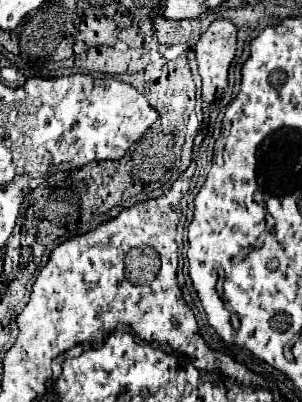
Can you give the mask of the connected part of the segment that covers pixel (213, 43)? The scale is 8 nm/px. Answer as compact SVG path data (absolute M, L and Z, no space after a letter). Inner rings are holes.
M217 19L197 43L197 65L203 79L203 103L213 105L217 91L229 85L229 65L237 53L237 27L229 19Z

